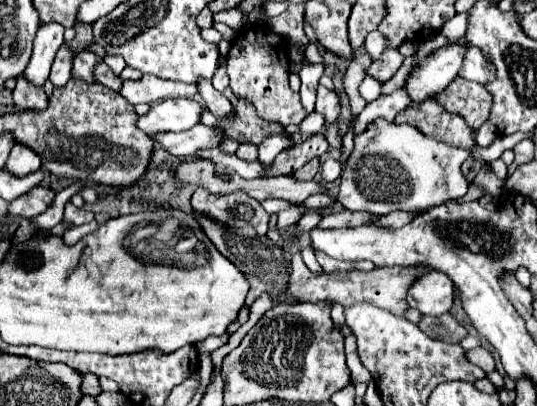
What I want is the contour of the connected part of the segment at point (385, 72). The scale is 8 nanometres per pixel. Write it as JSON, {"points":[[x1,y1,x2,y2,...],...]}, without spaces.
{"points":[[385,49,385,51,381,53,381,57,375,59,375,61,365,69,365,73,367,73,369,77,373,77,373,79,385,83,385,81,389,81,389,79,395,75,395,71,401,67,401,63,403,63,403,55,401,55,397,49]]}

